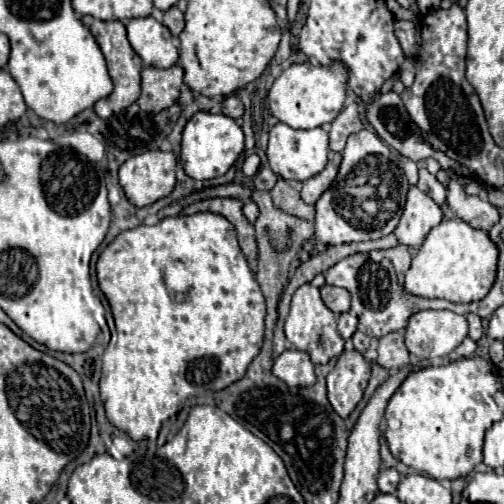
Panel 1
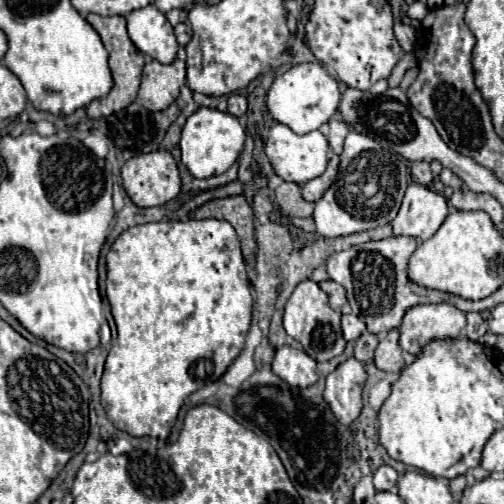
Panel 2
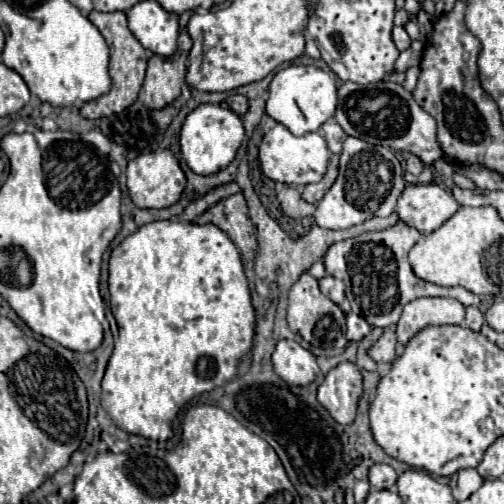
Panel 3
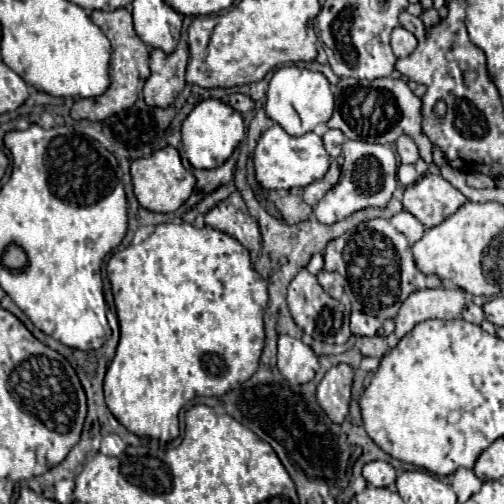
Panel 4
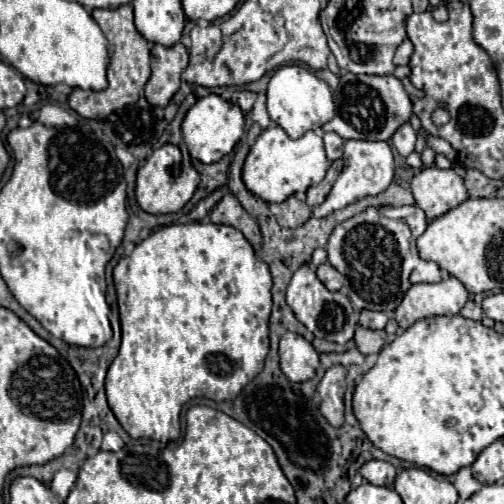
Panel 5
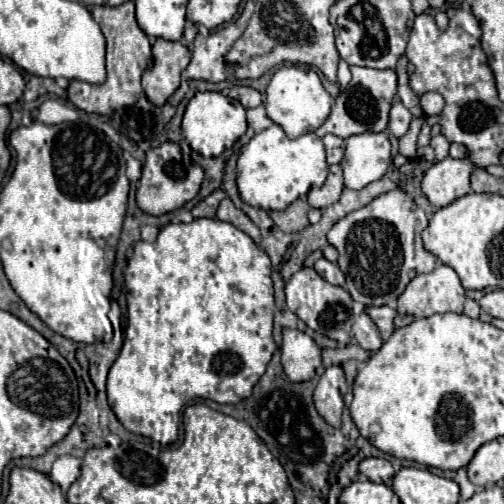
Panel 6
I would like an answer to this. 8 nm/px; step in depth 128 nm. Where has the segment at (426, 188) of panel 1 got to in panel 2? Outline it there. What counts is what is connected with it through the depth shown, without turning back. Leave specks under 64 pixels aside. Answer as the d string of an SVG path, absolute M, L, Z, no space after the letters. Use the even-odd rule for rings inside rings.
M416 162L416 164L412 166L412 174L416 176L416 182L422 184L422 186L428 186L428 188L430 188L432 182L434 182L434 174L432 174L428 162Z

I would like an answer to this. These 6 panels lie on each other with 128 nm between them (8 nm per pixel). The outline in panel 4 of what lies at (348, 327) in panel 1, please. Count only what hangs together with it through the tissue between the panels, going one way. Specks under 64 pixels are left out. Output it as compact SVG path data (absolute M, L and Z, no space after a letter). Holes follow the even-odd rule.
M352 312L350 330L354 336L374 336L380 326L382 326L382 322L378 318L362 314L362 312Z

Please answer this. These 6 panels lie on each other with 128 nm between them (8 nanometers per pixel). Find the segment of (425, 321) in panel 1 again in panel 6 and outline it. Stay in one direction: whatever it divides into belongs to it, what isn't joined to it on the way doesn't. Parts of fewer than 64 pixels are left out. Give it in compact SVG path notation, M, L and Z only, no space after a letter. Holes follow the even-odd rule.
M438 264L438 268L430 274L416 276L398 298L398 314L410 314L414 318L428 318L438 312L456 312L460 314L464 308L466 290L460 284L458 274L446 266Z

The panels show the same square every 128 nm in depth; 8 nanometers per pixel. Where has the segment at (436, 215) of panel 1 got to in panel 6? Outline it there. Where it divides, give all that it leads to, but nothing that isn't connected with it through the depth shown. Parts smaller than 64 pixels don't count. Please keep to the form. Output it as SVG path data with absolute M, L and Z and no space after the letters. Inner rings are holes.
M448 156L446 160L432 164L422 174L420 188L434 208L444 208L452 204L456 198L466 196L470 192L472 170L474 164L468 158L454 160Z

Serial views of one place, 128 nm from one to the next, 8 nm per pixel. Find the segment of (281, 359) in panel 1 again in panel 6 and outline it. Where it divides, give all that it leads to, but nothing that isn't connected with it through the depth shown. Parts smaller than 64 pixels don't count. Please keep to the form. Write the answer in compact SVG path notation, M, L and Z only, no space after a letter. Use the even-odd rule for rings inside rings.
M284 330L282 332L282 368L292 382L312 380L316 374L316 368L322 364L320 354L322 354L320 346L306 332L302 332L302 330Z

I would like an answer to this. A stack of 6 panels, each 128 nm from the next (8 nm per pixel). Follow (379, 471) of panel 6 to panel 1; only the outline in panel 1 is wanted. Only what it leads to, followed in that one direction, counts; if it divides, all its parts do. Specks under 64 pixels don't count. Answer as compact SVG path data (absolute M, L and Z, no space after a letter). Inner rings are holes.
M382 468L378 472L378 488L380 488L380 492L394 494L398 482L400 482L400 474L394 468Z

